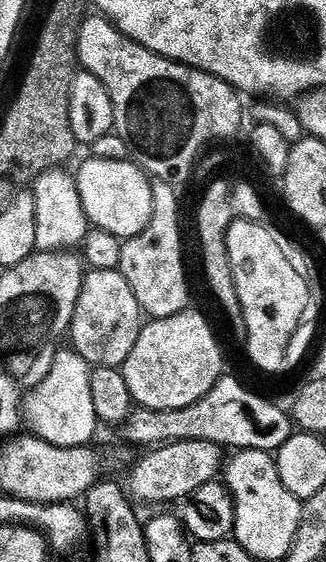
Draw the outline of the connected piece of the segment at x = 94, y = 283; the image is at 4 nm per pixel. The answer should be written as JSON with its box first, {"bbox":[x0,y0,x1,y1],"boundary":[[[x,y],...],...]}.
{"bbox":[70,270,142,368],"boundary":[[[94,270],[84,275],[82,292],[74,308],[70,342],[75,351],[87,360],[92,368],[98,366],[123,367],[124,362],[134,352],[142,329],[142,311],[130,284],[119,270]]]}

